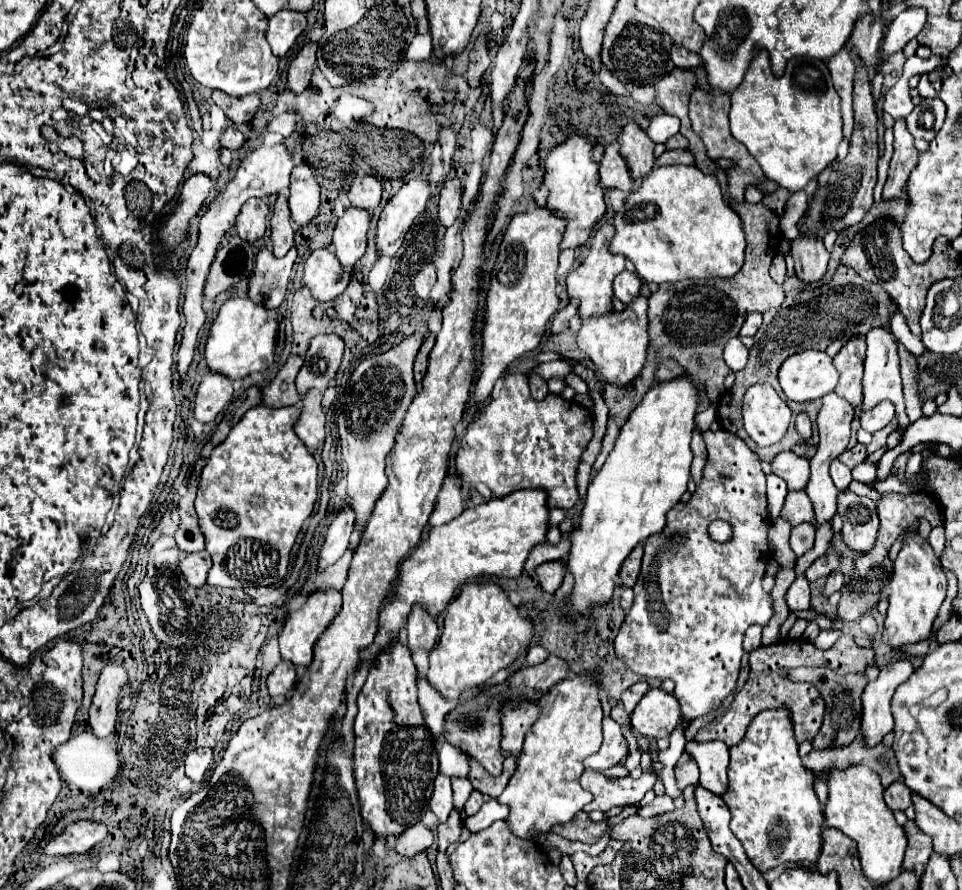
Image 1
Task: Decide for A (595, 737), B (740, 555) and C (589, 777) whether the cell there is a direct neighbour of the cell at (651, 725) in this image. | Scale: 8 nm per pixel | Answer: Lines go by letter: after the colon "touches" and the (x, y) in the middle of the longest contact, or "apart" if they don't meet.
A: apart
B: touches (679, 706)
C: apart

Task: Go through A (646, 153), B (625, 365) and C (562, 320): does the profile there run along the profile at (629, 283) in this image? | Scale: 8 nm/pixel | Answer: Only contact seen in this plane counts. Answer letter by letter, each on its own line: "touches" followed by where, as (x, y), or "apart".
A: apart
B: touches (633, 299)
C: apart

